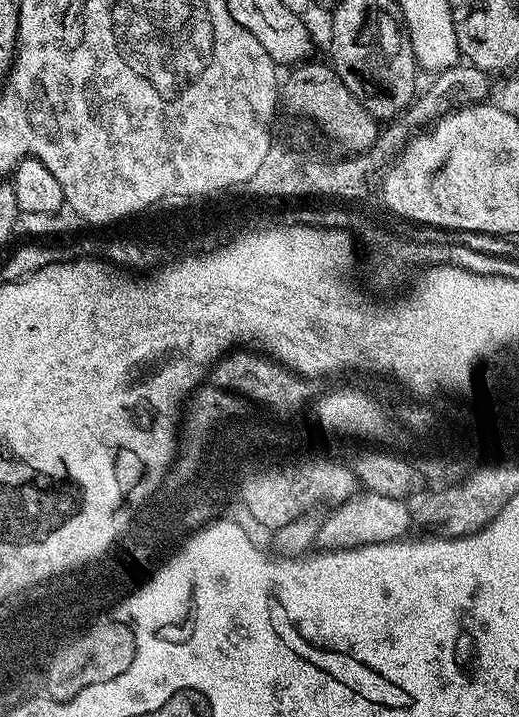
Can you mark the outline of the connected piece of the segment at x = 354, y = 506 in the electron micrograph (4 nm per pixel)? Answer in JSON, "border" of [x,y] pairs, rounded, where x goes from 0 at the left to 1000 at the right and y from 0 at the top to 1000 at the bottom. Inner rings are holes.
{"border":[[[707,683],[665,697],[632,721],[622,721],[609,746],[609,759],[624,767],[659,764],[696,764],[701,759],[734,759],[746,753],[769,753],[792,731],[798,731],[798,714],[776,696],[738,693]]]}

